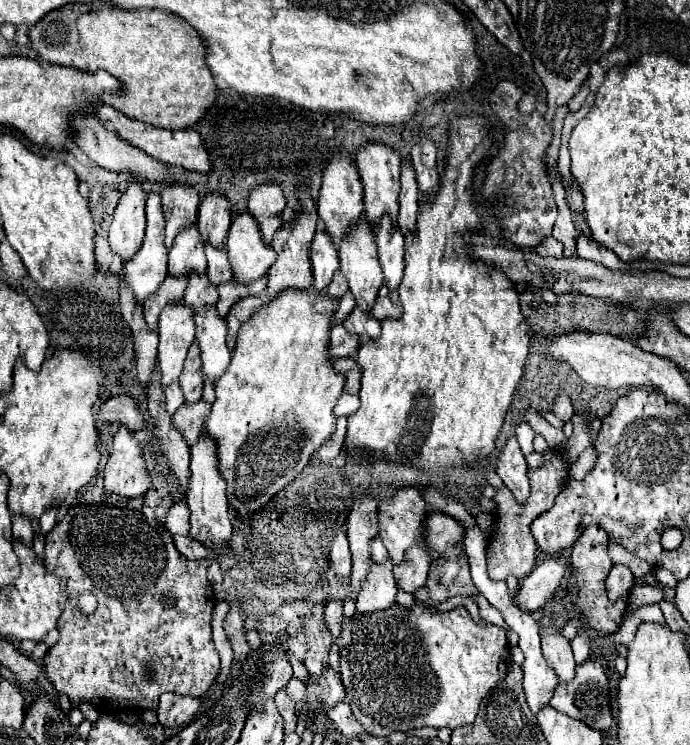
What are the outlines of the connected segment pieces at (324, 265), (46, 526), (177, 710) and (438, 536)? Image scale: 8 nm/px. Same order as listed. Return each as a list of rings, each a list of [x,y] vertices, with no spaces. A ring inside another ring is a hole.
[[[319,228],[311,242],[311,270],[313,270],[313,290],[317,294],[325,294],[323,290],[329,286],[335,270],[339,268],[339,256],[327,234]]]
[[[53,508],[53,510],[47,510],[41,518],[39,518],[39,526],[37,526],[37,532],[45,538],[47,534],[49,534],[49,530],[55,526],[55,516],[57,516],[57,510]]]
[[[165,692],[159,698],[159,708],[157,708],[159,724],[163,728],[185,728],[197,718],[199,706],[201,702],[197,698]]]
[[[429,512],[427,516],[427,544],[439,552],[439,556],[445,556],[449,546],[459,546],[463,550],[465,540],[465,528],[451,516],[443,512]]]

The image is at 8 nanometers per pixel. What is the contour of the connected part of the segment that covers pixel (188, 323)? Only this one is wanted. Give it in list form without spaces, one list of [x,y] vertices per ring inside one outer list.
[[[183,300],[175,304],[175,308],[167,308],[167,312],[159,316],[157,366],[161,372],[163,388],[167,388],[173,380],[179,378],[193,336],[195,336],[193,312],[187,312]]]

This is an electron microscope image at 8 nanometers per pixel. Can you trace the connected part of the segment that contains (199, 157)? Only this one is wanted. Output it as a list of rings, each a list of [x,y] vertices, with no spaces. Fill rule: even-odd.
[[[99,104],[95,114],[97,114],[97,118],[99,118],[101,122],[107,122],[111,128],[115,128],[115,132],[117,132],[123,140],[131,142],[131,144],[137,146],[137,148],[143,148],[147,154],[155,156],[157,160],[161,160],[161,162],[165,162],[165,164],[181,166],[181,168],[193,170],[193,172],[211,172],[211,168],[213,168],[211,156],[209,156],[207,148],[203,146],[199,132],[195,132],[193,128],[187,128],[187,130],[163,130],[163,128],[155,128],[155,126],[149,126],[149,124],[145,124],[145,122],[127,118],[123,112],[119,112],[117,108],[111,108],[109,104]]]

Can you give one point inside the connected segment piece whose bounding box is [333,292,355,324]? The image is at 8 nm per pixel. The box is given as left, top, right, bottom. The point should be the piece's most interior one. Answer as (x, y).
(346, 305)

